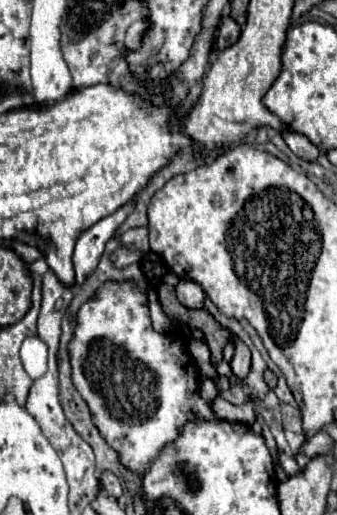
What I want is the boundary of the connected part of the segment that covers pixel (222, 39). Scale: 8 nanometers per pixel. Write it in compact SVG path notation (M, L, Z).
M224 17L220 27L218 27L218 35L214 39L214 45L216 45L216 49L226 49L232 43L236 43L238 37L240 37L238 23L234 19L230 19L230 17Z

